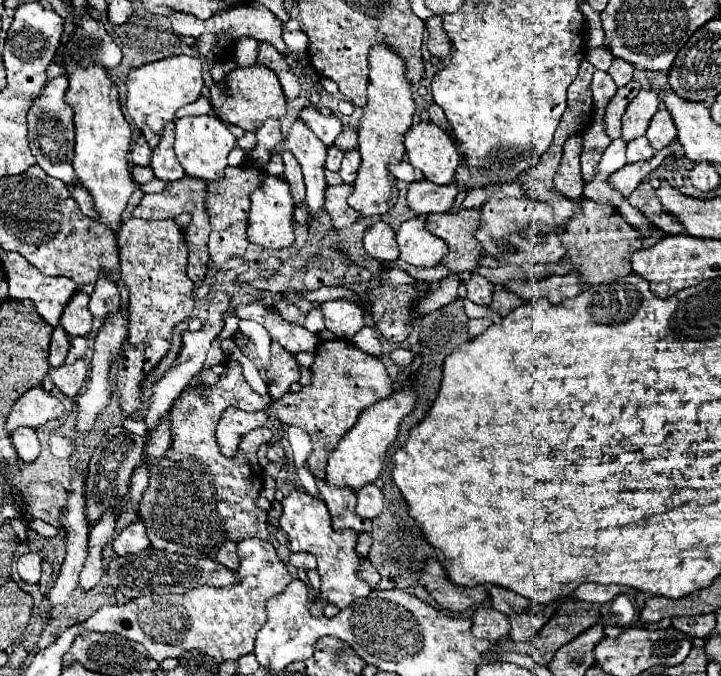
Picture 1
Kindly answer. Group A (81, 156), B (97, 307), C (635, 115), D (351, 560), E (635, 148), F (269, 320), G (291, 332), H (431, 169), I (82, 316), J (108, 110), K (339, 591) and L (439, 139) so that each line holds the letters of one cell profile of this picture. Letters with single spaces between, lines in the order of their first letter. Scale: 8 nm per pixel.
A J
B
C
D K
E
F G
H L
I

